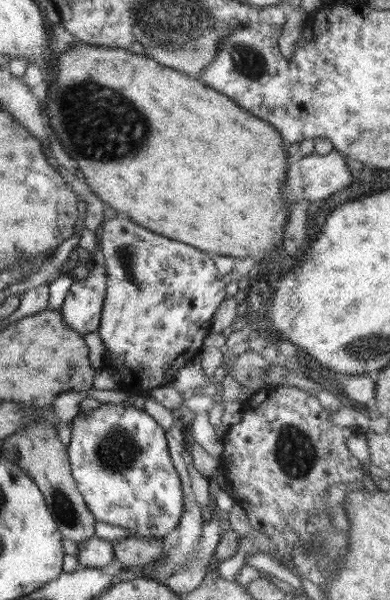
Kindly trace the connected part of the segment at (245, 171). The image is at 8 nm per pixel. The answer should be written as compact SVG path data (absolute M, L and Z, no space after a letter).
M85 43L73 44L69 52L54 58L54 67L51 68L48 78L46 102L44 107L49 114L49 126L57 134L67 154L77 161L88 187L107 204L108 209L115 213L125 212L132 221L139 223L139 226L169 237L171 240L190 244L203 252L210 253L213 257L216 255L233 256L237 260L237 258L253 256L255 260L261 260L263 252L267 254L269 250L277 246L277 240L281 242L283 226L287 224L285 206L290 202L282 197L289 156L280 132L277 132L275 127L267 121L253 116L244 108L239 108L234 100L206 86L198 78L163 66L151 57L132 53L131 50L101 48Z

